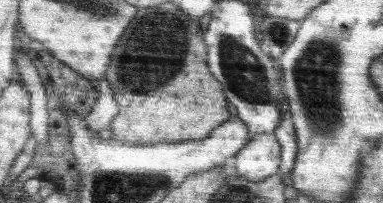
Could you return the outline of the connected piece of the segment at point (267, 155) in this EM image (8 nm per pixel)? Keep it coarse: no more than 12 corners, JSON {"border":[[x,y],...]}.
{"border":[[274,134],[256,135],[233,157],[257,182],[279,173]]}

